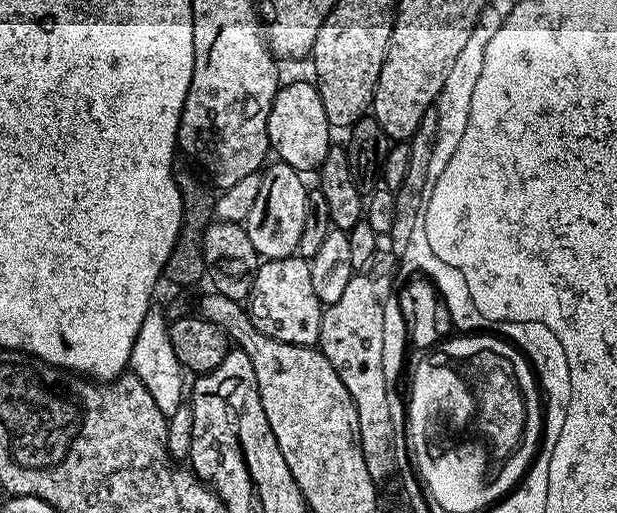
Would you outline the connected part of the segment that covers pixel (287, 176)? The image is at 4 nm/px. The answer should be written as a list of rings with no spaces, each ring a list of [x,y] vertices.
[[[272,162],[263,169],[258,198],[254,198],[254,206],[250,206],[246,227],[250,242],[254,242],[254,250],[258,250],[264,260],[286,258],[296,252],[302,238],[302,226],[306,226],[308,209],[310,188],[304,185],[304,180],[305,177],[289,164]]]

